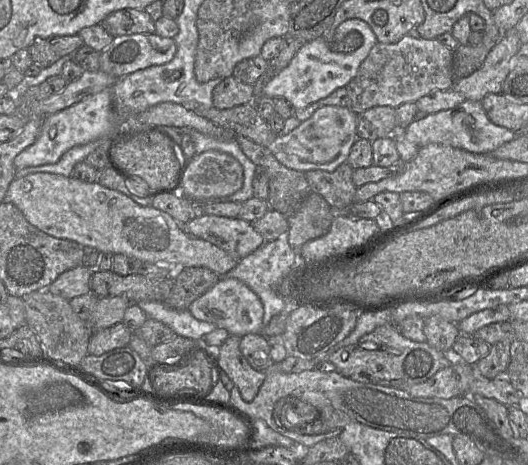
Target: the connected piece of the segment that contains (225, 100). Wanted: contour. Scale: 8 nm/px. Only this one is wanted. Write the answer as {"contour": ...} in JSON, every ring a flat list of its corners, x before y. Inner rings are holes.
{"contour":[[232,76,224,78,213,89,213,107,229,109,251,103,253,93,254,85,243,83]]}

